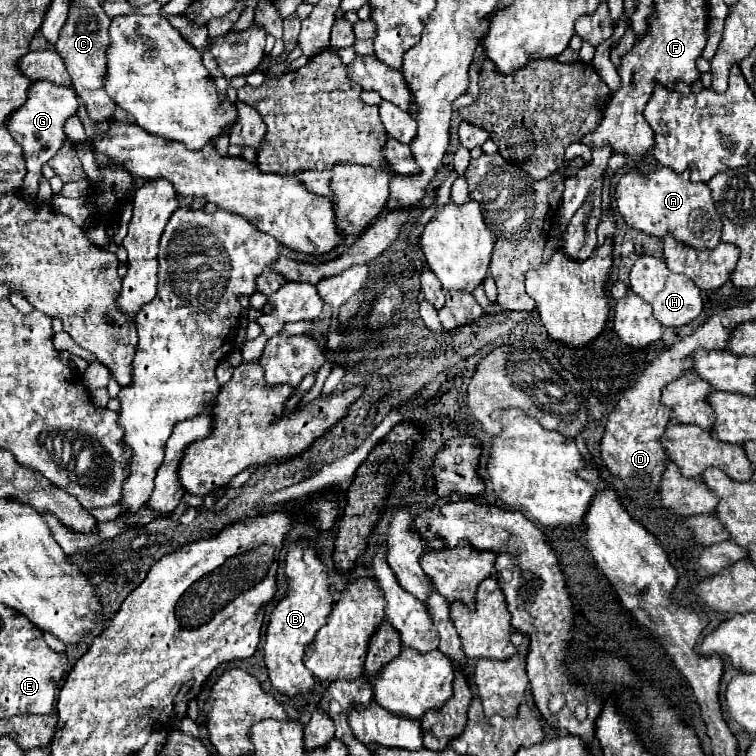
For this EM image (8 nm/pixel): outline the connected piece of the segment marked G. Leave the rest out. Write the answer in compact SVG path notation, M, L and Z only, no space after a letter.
M44 80L44 82L32 82L32 86L28 88L28 100L24 102L24 106L20 106L16 112L12 112L12 116L8 116L6 128L12 134L12 138L22 146L26 168L28 168L28 174L26 174L24 186L22 186L24 196L36 198L38 180L42 176L40 168L66 142L64 122L66 122L66 118L74 116L76 110L78 110L78 100L76 100L76 92L72 88L56 86L56 84Z

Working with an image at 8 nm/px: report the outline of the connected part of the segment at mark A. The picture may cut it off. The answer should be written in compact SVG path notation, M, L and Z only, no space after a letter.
M656 166L648 172L634 168L620 176L614 200L628 226L640 232L662 238L670 230L676 240L694 248L714 248L720 242L720 218L714 210L710 188L704 182L692 182L688 170L678 174L668 166Z

